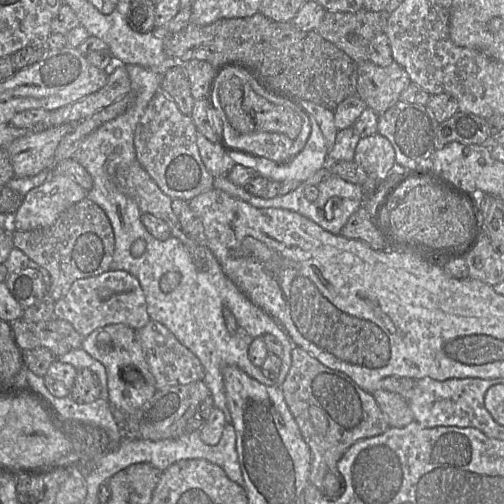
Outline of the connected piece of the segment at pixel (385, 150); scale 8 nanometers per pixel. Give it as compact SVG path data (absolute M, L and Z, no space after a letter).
M378 132L360 138L355 149L354 161L379 181L397 169L392 144Z

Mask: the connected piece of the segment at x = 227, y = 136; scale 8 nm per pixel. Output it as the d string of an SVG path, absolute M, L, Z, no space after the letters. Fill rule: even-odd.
M228 118L222 119L223 141L230 148L248 151L261 158L276 163L287 163L295 156L292 155L293 140L281 133L259 132L242 135L230 125Z

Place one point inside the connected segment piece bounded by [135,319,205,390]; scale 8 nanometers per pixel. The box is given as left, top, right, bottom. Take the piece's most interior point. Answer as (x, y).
(171, 364)

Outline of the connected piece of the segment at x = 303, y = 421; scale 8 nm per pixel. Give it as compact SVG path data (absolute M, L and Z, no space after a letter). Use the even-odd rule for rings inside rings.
M300 346L292 348L291 366L280 387L285 402L293 415L303 439L311 453L309 483L324 492L324 478L327 473L338 477L337 463L354 443L384 433L389 424L372 394L360 388L347 375L328 368ZM309 407L322 411L328 420L328 430L320 434L314 428Z

